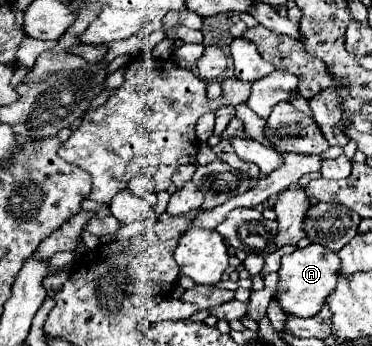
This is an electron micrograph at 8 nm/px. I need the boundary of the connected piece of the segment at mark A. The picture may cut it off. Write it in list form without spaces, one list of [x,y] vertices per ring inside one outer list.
[[[309,244],[307,248],[299,248],[289,256],[283,256],[279,268],[279,292],[277,300],[287,314],[295,314],[301,318],[309,318],[319,312],[325,304],[325,298],[335,290],[337,274],[341,272],[341,258],[333,254],[333,250],[321,244]]]

